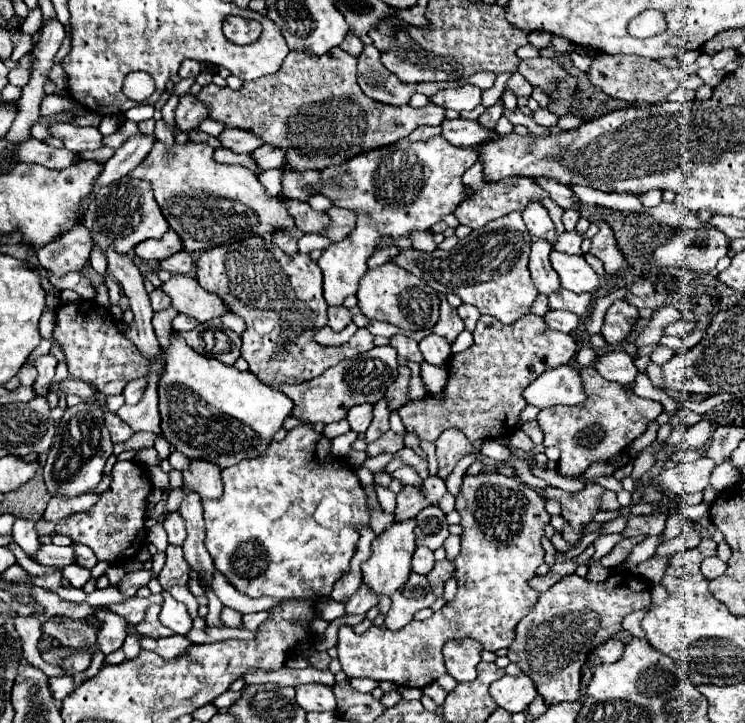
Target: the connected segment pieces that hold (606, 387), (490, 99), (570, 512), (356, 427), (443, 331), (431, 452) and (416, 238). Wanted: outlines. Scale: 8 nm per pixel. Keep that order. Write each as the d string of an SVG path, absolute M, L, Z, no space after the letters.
M582 368L582 380L584 380L584 388L588 392L588 400L584 404L576 404L576 406L554 406L554 408L546 408L538 414L538 424L542 426L544 432L544 446L556 446L560 448L562 456L558 460L558 474L566 476L566 478L576 478L580 476L592 462L606 462L616 454L626 452L626 446L636 440L640 434L646 432L648 424L660 414L660 402L648 400L648 398L640 398L636 396L632 390L626 390L624 386L610 382L606 378L602 378L594 368Z
M500 74L500 76L496 78L494 86L482 94L482 104L484 104L486 108L492 106L492 104L496 104L496 102L500 100L500 96L502 96L502 92L504 92L504 88L506 88L506 82L508 82L508 76L506 76L506 74Z
M588 482L584 486L584 490L580 492L564 492L560 488L552 488L546 486L544 490L544 498L546 500L556 500L562 506L562 518L570 522L570 526L566 528L564 540L568 544L576 544L580 540L580 530L586 522L592 520L592 516L600 510L600 496L604 494L604 488L600 484Z
M360 404L360 406L350 408L346 420L350 422L354 432L364 434L366 428L370 426L370 422L372 422L372 404Z
M440 294L440 320L436 324L436 328L432 330L434 334L440 334L440 336L448 336L448 340L456 340L456 336L464 330L464 324L460 322L460 316L456 314L456 308L452 308L446 300L446 296Z
M421 441L420 442L421 449L427 454L427 462L429 468L429 474L437 475L438 474L438 461L436 456L436 448L432 442Z
M414 232L414 236L408 236L412 240L412 246L422 250L422 252L434 252L436 244L432 240L430 232Z

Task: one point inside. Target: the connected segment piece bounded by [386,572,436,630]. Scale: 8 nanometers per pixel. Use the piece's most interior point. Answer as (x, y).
(417, 593)

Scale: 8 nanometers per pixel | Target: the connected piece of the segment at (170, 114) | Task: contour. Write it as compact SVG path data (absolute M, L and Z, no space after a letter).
M171 95L167 100L163 108L161 109L162 118L167 124L171 124L174 121L174 112L178 106L179 97L176 95Z

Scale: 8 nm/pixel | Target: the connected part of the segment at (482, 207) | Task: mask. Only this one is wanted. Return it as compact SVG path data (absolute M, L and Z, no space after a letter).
M477 160L471 168L466 170L462 176L464 184L468 184L470 188L474 188L476 196L472 200L466 200L466 204L458 206L458 212L454 212L454 216L458 218L460 224L466 224L474 230L482 228L484 224L488 224L490 220L496 220L500 216L506 216L510 212L522 212L522 208L526 208L526 204L530 204L530 200L542 200L542 204L546 204L546 210L552 218L552 222L556 224L556 232L562 234L564 226L562 226L562 214L564 210L558 208L558 204L554 204L554 200L550 200L550 196L546 196L546 192L542 192L540 184L532 178L504 178L500 182L484 182L482 172L482 163Z

